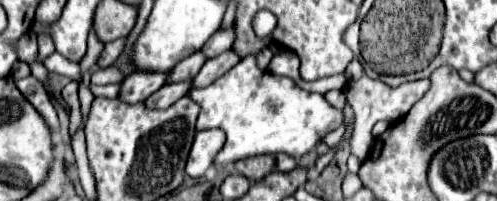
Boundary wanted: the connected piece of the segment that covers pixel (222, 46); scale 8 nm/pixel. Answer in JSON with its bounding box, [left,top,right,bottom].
[202,28,234,58]

